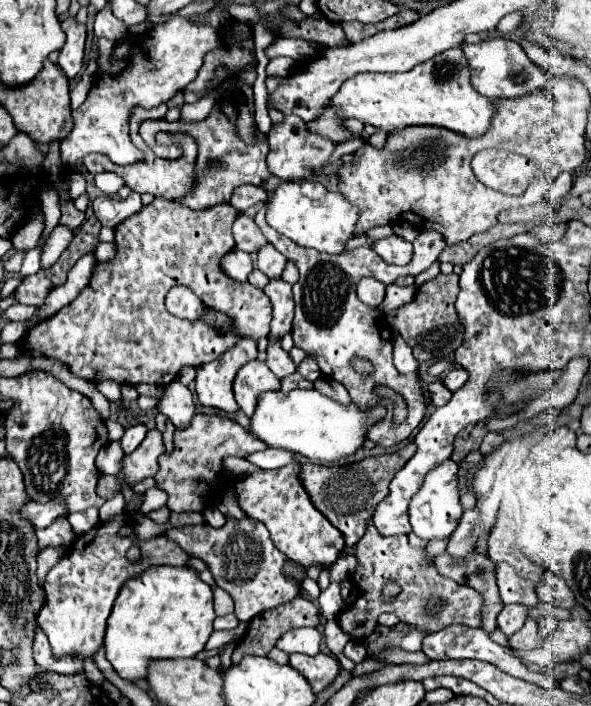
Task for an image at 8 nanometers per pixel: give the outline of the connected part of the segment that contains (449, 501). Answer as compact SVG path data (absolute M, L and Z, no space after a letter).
M445 460L437 464L431 472L427 472L421 488L409 502L409 522L413 526L413 532L423 540L433 538L449 538L453 530L459 524L459 518L463 516L461 506L461 486L459 486L459 466L453 460Z

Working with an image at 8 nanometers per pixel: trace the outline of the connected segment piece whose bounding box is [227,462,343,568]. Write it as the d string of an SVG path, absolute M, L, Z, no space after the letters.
M299 462L287 464L279 470L257 470L245 478L235 478L227 488L237 494L237 502L247 518L265 524L275 548L281 550L289 560L303 568L331 566L343 550L341 534L337 534L333 524L329 524L329 520L325 520L325 516L311 504L309 494L301 486L299 472Z

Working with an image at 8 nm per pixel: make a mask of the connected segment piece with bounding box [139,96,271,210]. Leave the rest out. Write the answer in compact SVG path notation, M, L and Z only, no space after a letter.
M223 98L215 104L213 112L209 114L207 120L199 122L199 124L185 124L185 122L165 122L165 120L147 120L141 124L141 138L151 146L151 150L159 156L159 158L169 158L171 160L171 146L163 146L157 144L155 134L157 132L181 132L181 134L189 134L195 142L197 142L197 164L195 164L195 172L199 178L197 188L185 196L185 200L179 200L181 204L193 208L193 210L201 210L201 208L209 208L215 204L223 204L229 202L233 190L241 184L255 184L261 186L263 182L269 180L271 172L267 168L265 156L267 156L267 138L263 134L257 132L257 142L253 146L243 144L237 136L235 136L235 120L239 116L239 104L231 98Z

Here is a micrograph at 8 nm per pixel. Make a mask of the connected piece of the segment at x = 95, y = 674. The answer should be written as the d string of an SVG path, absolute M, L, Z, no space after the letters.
M83 658L83 662L85 662L85 676L87 676L87 678L89 678L93 684L101 686L101 684L105 682L105 678L103 678L103 674L99 672L97 664L95 664L91 658Z

